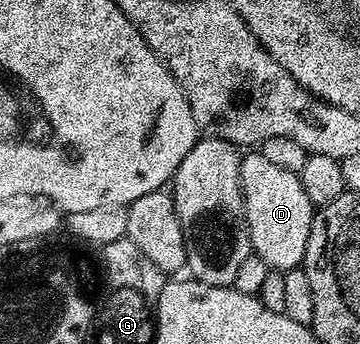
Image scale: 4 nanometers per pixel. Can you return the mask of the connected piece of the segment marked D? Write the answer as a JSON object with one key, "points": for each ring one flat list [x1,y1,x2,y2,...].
{"points":[[260,150,247,152,250,153,242,156,240,182,253,255,264,258,271,270,299,267,306,259,308,234,316,206,308,194,304,194,299,173,280,170,280,166,268,162]]}

